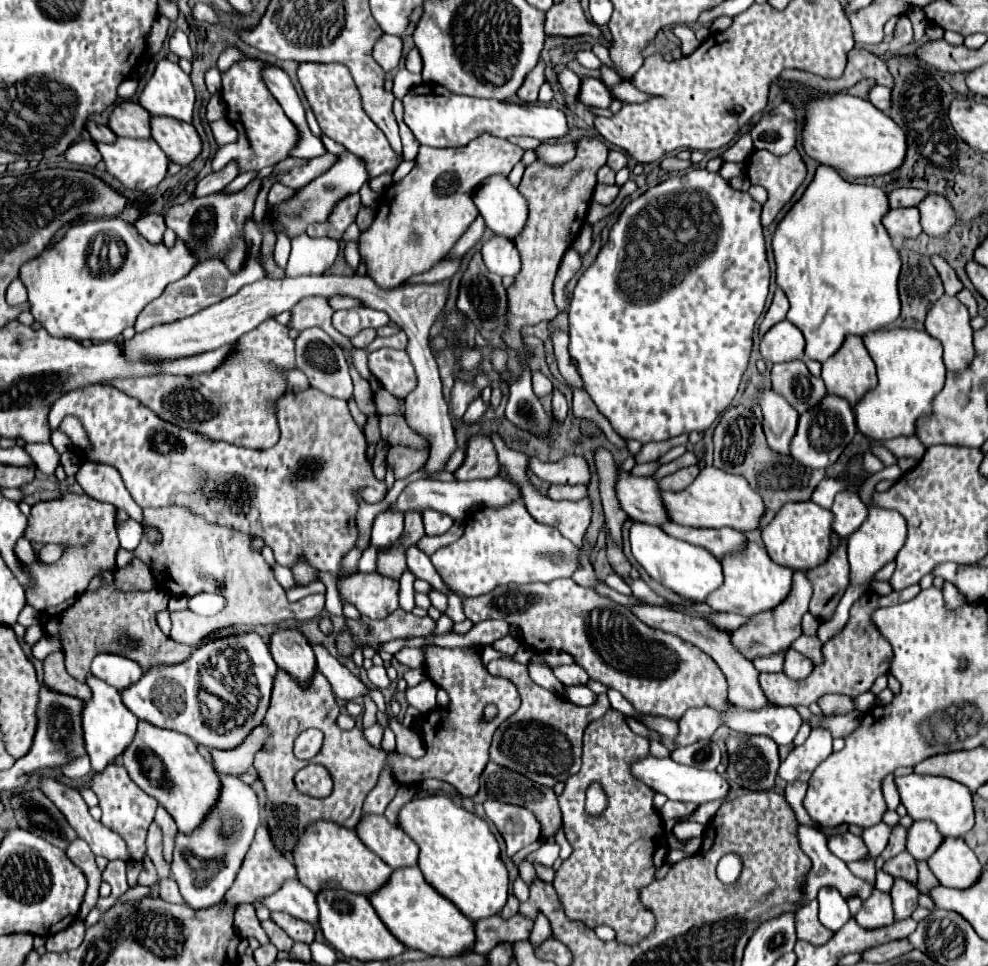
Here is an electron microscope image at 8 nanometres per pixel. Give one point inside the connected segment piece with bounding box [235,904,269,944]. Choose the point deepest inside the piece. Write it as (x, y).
(246, 922)

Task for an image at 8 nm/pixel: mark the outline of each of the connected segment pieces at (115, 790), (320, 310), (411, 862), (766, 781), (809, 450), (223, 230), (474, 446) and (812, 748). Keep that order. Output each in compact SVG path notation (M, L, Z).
M105 768L99 774L93 774L89 778L91 790L95 792L95 796L99 798L99 808L103 810L101 822L111 828L113 832L121 834L127 844L129 844L129 852L133 852L133 860L141 860L145 854L145 836L147 836L147 828L153 822L155 810L157 810L157 800L153 800L151 796L147 796L145 792L141 792L139 788L135 788L133 780L129 780L129 774L125 772L125 768Z
M309 296L309 298L303 298L298 302L291 310L293 318L291 318L291 328L295 330L305 330L309 326L319 326L323 328L333 340L341 342L345 348L353 348L349 338L347 336L341 336L333 324L331 324L331 316L333 316L333 310L331 306L327 304L325 298L321 296Z
M361 816L359 824L355 826L355 832L361 842L393 870L417 866L417 844L399 826L389 824L385 816Z
M735 734L725 742L729 754L727 778L745 790L771 790L779 768L777 744L769 736L749 734Z
M825 394L825 398L817 406L799 414L799 426L789 444L789 454L807 468L827 468L841 456L845 446L853 440L855 430L855 416L849 402L841 396Z
M257 178L257 180L251 180L249 186L245 186L239 192L213 192L203 198L189 198L185 204L171 206L165 212L165 224L177 236L181 236L181 240L185 240L195 252L201 252L201 256L213 258L217 256L217 252L221 252L221 248L225 248L225 244L229 244L233 236L237 236L237 232L241 230L241 224L245 224L245 216L253 212L253 204L259 190L263 188L263 182L265 178Z
M473 436L467 444L467 460L455 472L457 480L487 480L499 474L495 446L485 436Z
M813 728L807 742L799 748L793 748L791 754L785 758L785 762L781 762L779 776L785 782L793 782L793 780L805 780L807 782L809 776L813 774L813 770L833 752L831 740L833 738L827 730Z

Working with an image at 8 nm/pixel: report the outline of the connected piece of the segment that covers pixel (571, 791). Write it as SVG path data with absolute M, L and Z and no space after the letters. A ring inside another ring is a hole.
M611 708L605 712L603 718L587 726L583 736L583 766L577 774L569 776L569 780L565 782L565 790L559 796L563 832L573 846L573 854L563 860L561 868L557 870L553 888L565 908L565 914L571 920L581 920L589 928L601 924L611 926L615 928L615 940L627 946L637 944L653 930L653 914L641 904L639 892L643 886L655 880L655 872L663 866L665 852L669 848L663 832L663 820L653 806L653 792L649 792L649 788L645 788L645 784L641 784L639 780L633 780L633 774L629 772L629 764L637 758L645 758L647 754L649 740L633 734L631 728L625 724L625 716ZM593 782L599 782L607 796L607 808L597 816L585 812L586 790Z

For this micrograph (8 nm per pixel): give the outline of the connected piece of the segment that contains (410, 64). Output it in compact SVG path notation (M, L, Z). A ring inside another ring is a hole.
M413 48L407 56L405 56L405 68L413 74L421 74L423 70L423 62L421 62L421 54L417 48Z

